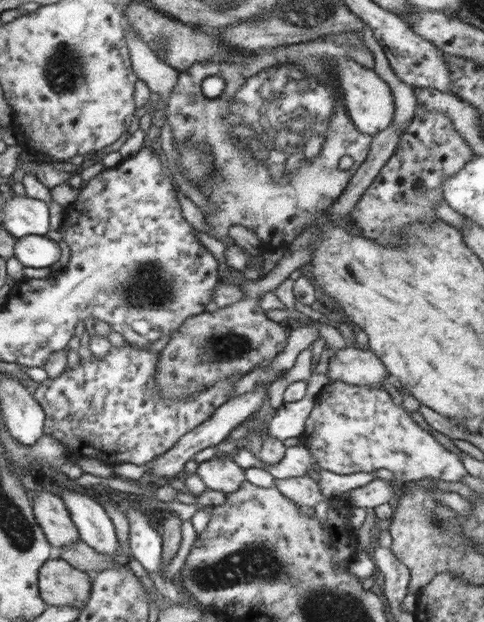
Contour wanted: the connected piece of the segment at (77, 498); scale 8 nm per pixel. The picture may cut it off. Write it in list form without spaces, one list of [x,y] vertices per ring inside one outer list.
[[[58,490],[59,497],[65,502],[70,510],[73,523],[77,526],[78,533],[80,534],[80,540],[85,544],[97,550],[103,555],[116,556],[116,548],[120,546],[116,536],[115,527],[107,512],[103,509],[103,506],[98,504],[92,498],[78,492],[72,492],[72,490]]]

